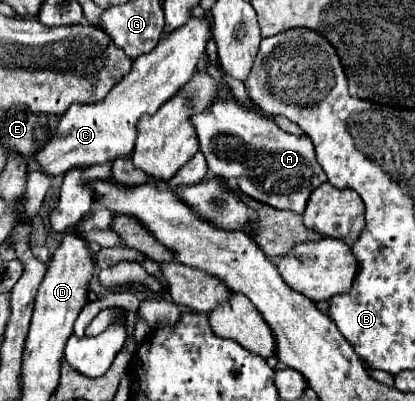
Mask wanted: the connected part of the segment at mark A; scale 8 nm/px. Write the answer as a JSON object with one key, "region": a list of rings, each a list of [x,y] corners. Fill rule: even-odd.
{"region":[[[232,96],[218,98],[206,114],[192,116],[198,132],[200,152],[206,156],[208,174],[234,178],[246,196],[302,214],[310,194],[326,182],[326,172],[316,160],[314,144],[308,136],[294,136],[280,130],[272,120],[246,110]]]}

